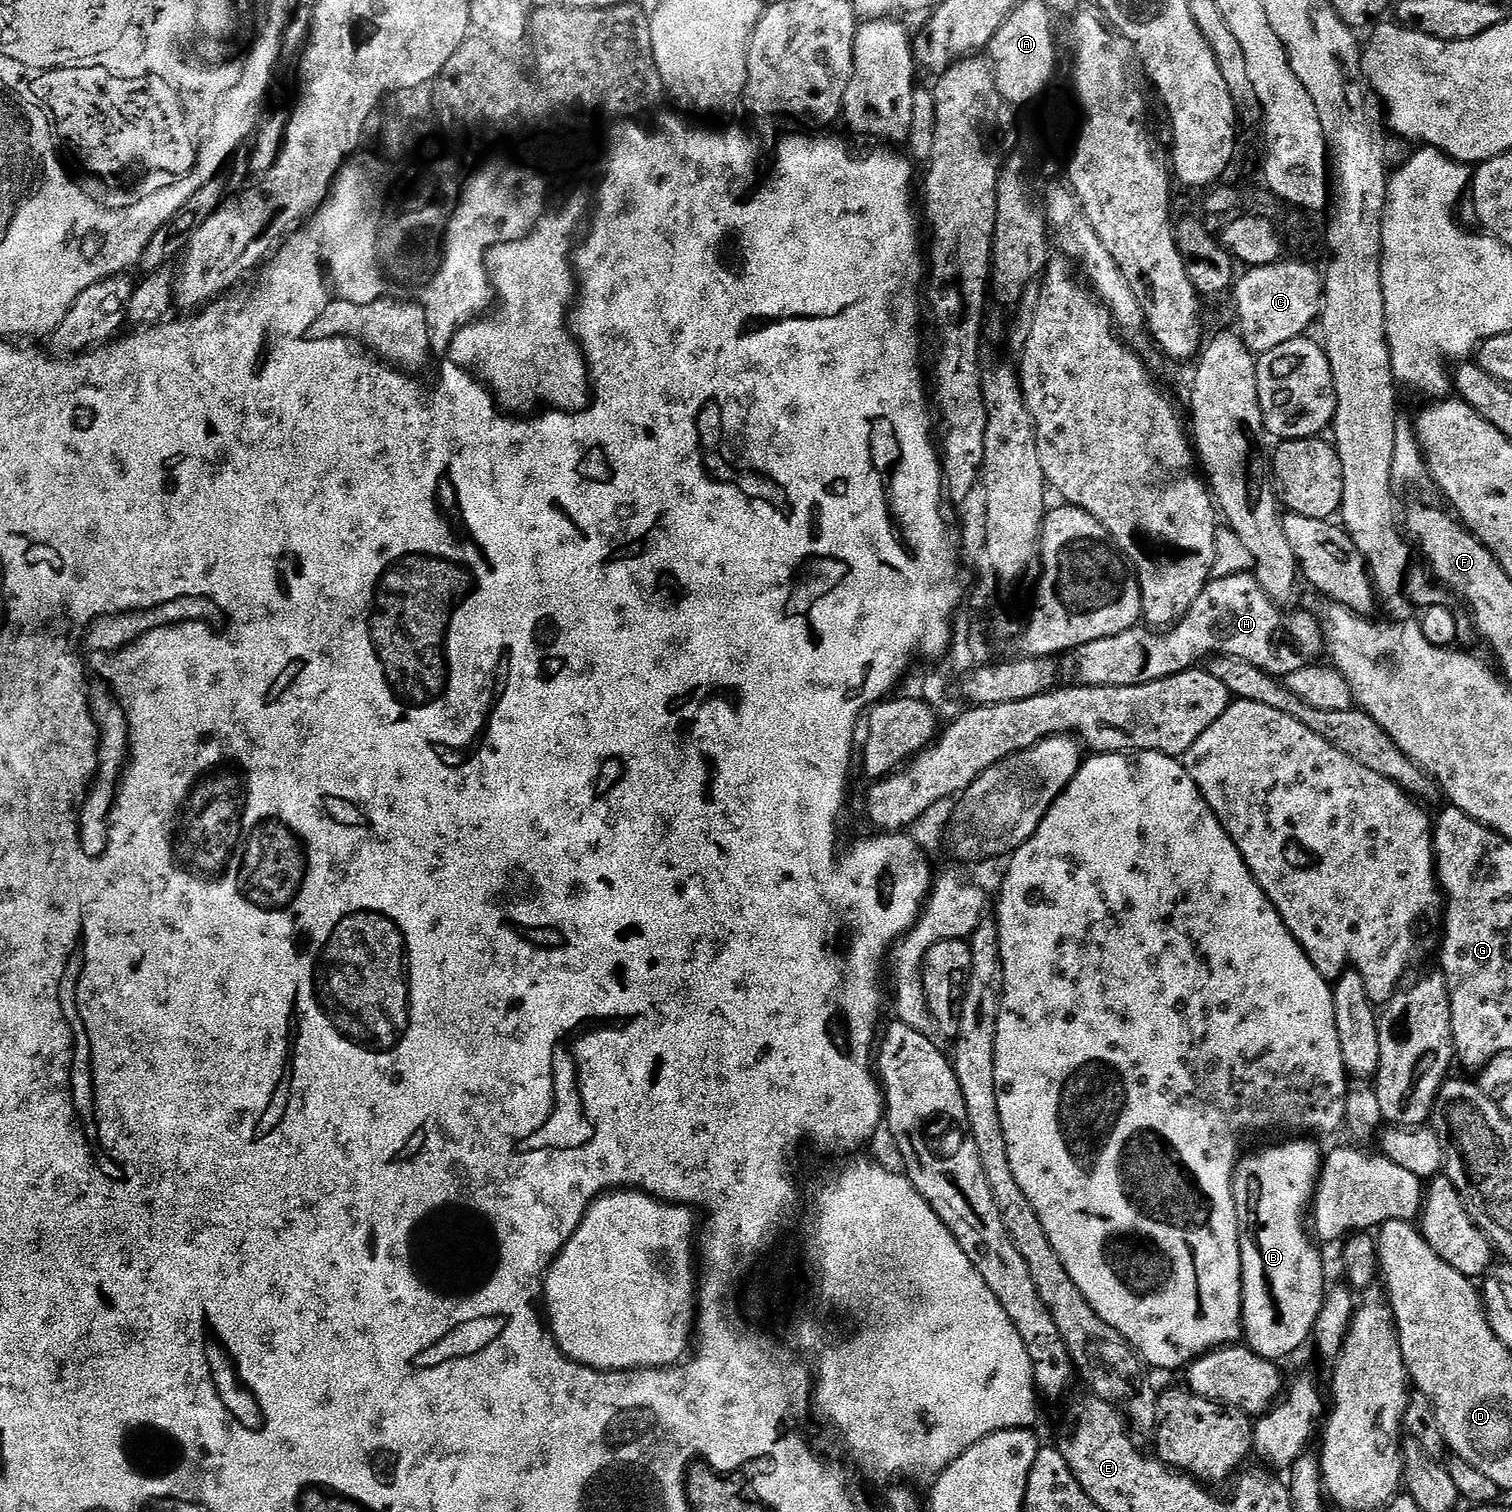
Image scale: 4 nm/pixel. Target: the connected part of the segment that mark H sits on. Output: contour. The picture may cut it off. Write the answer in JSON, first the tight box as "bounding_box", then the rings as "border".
{"bounding_box":[1074,571,1326,686],"border":[[[1251,571],[1248,572],[1236,572],[1233,576],[1220,576],[1217,575],[1215,578],[1208,581],[1208,585],[1204,587],[1202,590],[1202,594],[1198,594],[1198,599],[1194,601],[1194,606],[1190,606],[1190,610],[1185,614],[1185,616],[1178,621],[1178,623],[1172,625],[1171,628],[1167,630],[1153,630],[1148,626],[1137,626],[1135,628],[1131,628],[1130,630],[1122,630],[1122,634],[1114,634],[1110,638],[1098,638],[1098,642],[1090,642],[1086,646],[1082,646],[1081,648],[1076,649],[1074,653],[1074,659],[1076,659],[1076,672],[1080,675],[1079,683],[1084,686],[1138,686],[1139,684],[1145,684],[1146,682],[1158,682],[1162,678],[1170,678],[1174,674],[1178,674],[1179,672],[1189,672],[1190,669],[1203,665],[1205,661],[1209,659],[1211,656],[1233,656],[1234,658],[1244,659],[1248,663],[1252,663],[1254,666],[1260,668],[1264,672],[1268,672],[1269,675],[1275,676],[1277,678],[1287,678],[1290,674],[1294,674],[1294,670],[1298,670],[1299,668],[1304,668],[1307,664],[1313,663],[1317,659],[1316,656],[1319,652],[1323,653],[1325,651],[1326,645],[1324,643],[1324,629],[1317,617],[1315,615],[1311,616],[1308,612],[1288,612],[1292,610],[1285,610],[1281,605],[1274,603],[1273,600],[1266,594],[1266,590],[1262,588],[1258,581],[1256,581],[1255,575]]]}

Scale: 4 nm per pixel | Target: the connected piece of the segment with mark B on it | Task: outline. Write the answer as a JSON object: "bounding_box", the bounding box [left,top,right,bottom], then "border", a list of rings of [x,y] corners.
{"bounding_box":[1232,1138,1326,1362],"border":[[[1292,1138],[1289,1144],[1276,1144],[1273,1148],[1264,1148],[1261,1152],[1252,1152],[1241,1155],[1237,1166],[1236,1175],[1232,1177],[1232,1193],[1236,1203],[1236,1217],[1240,1227],[1240,1257],[1242,1258],[1242,1336],[1247,1347],[1257,1352],[1262,1358],[1273,1362],[1283,1361],[1283,1356],[1292,1356],[1304,1343],[1309,1343],[1315,1330],[1315,1322],[1318,1320],[1319,1311],[1322,1310],[1326,1285],[1324,1286],[1324,1260],[1320,1257],[1321,1249],[1314,1243],[1309,1229],[1306,1227],[1306,1209],[1311,1205],[1316,1190],[1316,1181],[1320,1178],[1322,1167],[1322,1151],[1316,1144],[1311,1144],[1308,1138]]]}

